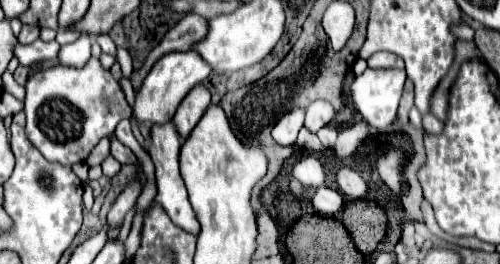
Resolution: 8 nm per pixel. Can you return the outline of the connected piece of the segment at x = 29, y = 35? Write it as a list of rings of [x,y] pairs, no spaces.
[[[24,24],[22,26],[22,32],[18,36],[18,42],[20,44],[32,44],[38,38],[40,38],[40,28],[38,26],[30,26],[30,24]]]

